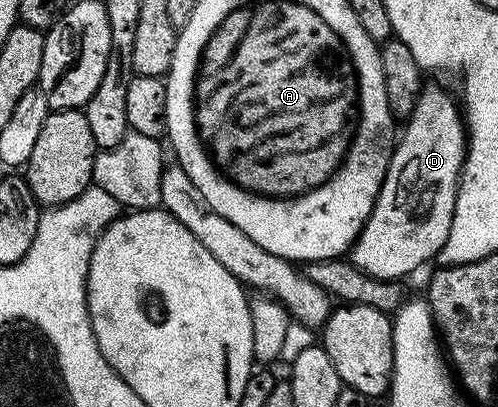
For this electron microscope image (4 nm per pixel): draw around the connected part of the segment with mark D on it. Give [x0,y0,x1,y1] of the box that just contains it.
[348,87,468,281]

